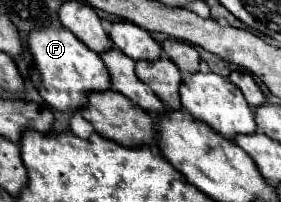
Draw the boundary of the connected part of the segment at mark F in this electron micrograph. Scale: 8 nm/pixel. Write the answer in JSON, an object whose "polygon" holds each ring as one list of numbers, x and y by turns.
{"polygon":[[38,28,28,34,26,50,32,56,33,72,30,76,34,88,40,96,56,110,76,112,86,104,90,90,110,88,108,70,102,58,84,46,70,30,66,28]]}

